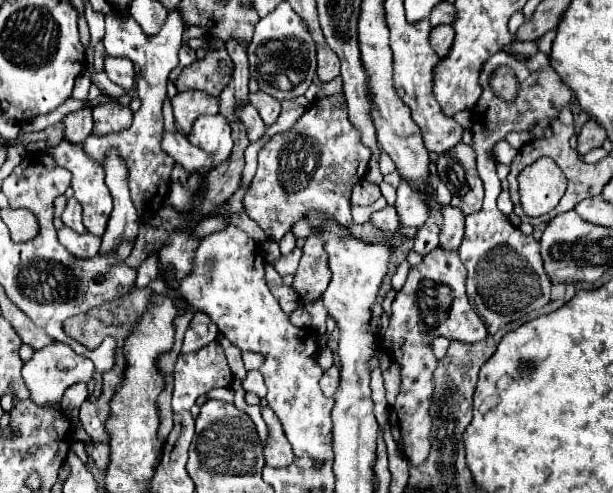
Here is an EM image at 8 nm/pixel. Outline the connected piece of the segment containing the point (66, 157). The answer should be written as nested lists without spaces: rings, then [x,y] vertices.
[[[62,138],[60,144],[46,150],[46,154],[52,156],[56,166],[66,168],[72,174],[72,190],[74,190],[74,198],[82,204],[84,226],[90,234],[102,236],[102,232],[106,230],[106,220],[110,218],[110,212],[112,212],[112,196],[104,184],[104,168],[84,152],[82,144],[74,144],[68,138]]]

